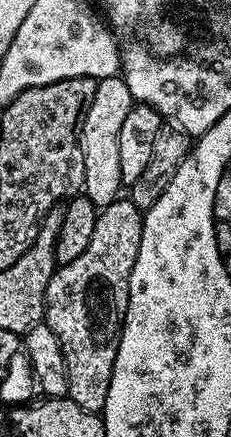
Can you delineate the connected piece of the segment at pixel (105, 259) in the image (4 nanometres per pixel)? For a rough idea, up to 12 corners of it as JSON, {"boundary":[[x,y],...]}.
{"boundary":[[99,210],[46,287],[68,395],[110,395],[144,213]]}

